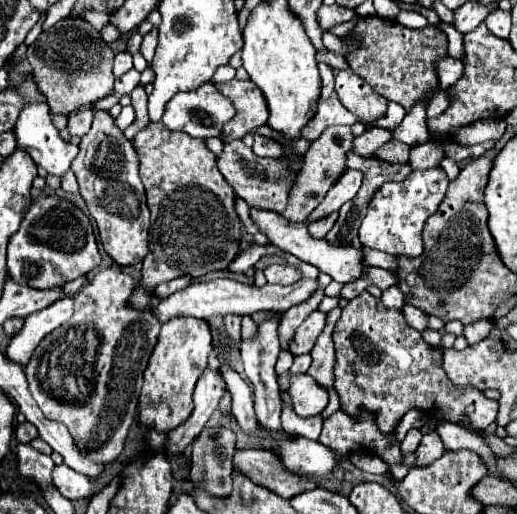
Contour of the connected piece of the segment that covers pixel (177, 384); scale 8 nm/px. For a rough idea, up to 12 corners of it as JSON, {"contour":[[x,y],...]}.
{"contour":[[206,319],[162,325],[144,371],[140,421],[182,425],[208,367]]}

